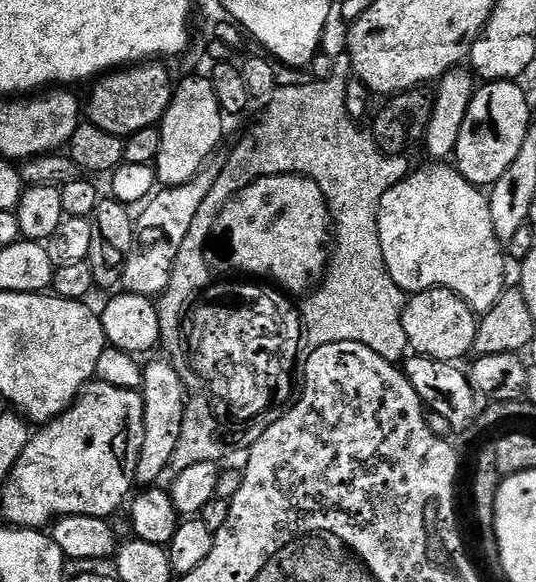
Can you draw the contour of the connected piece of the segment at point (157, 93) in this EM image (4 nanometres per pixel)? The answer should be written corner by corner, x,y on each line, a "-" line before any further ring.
134,63
129,67
123,67
117,71
111,71
95,80
92,88
94,94
90,97
90,109
88,105
89,124
100,127
100,131
129,135
140,131
149,125
157,126
166,114
166,108
170,106
170,100
174,97
176,88
175,78
170,78
170,73
162,63

